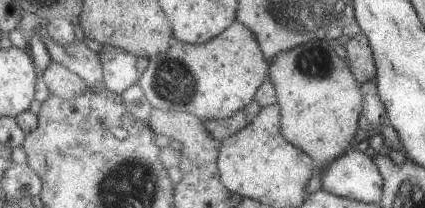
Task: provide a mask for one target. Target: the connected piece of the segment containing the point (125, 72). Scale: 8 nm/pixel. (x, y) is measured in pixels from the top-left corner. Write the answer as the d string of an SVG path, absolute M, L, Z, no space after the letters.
M104 46L100 58L105 72L104 85L109 91L121 95L134 83L139 84L142 72L136 55L118 47Z

